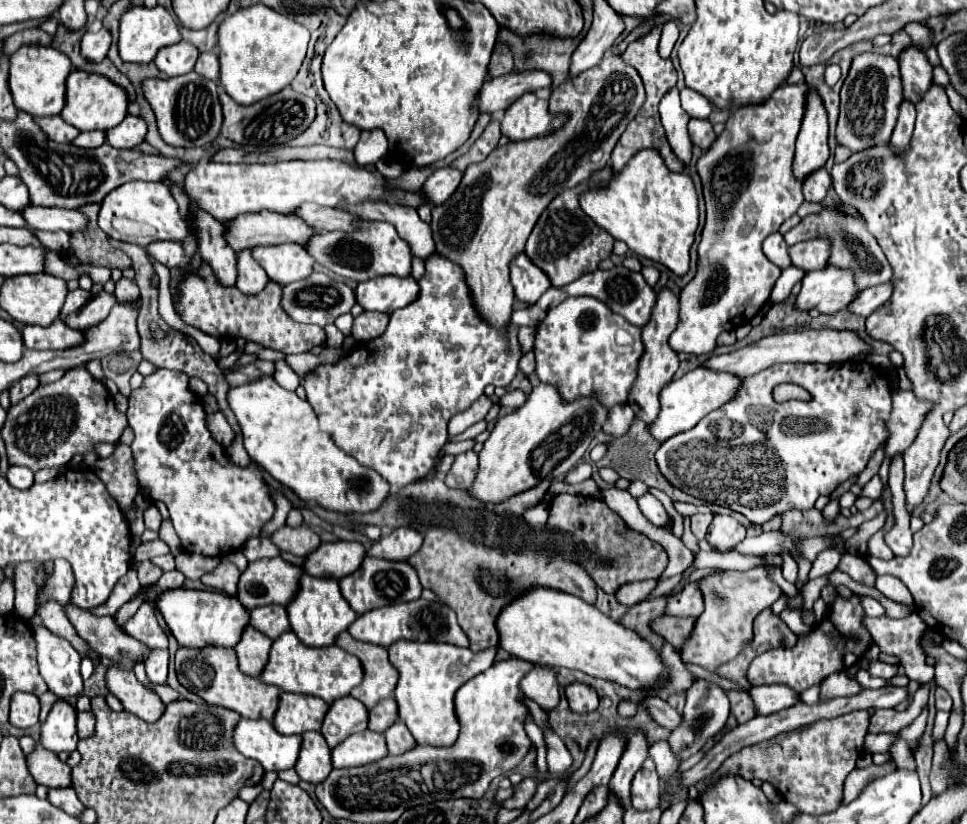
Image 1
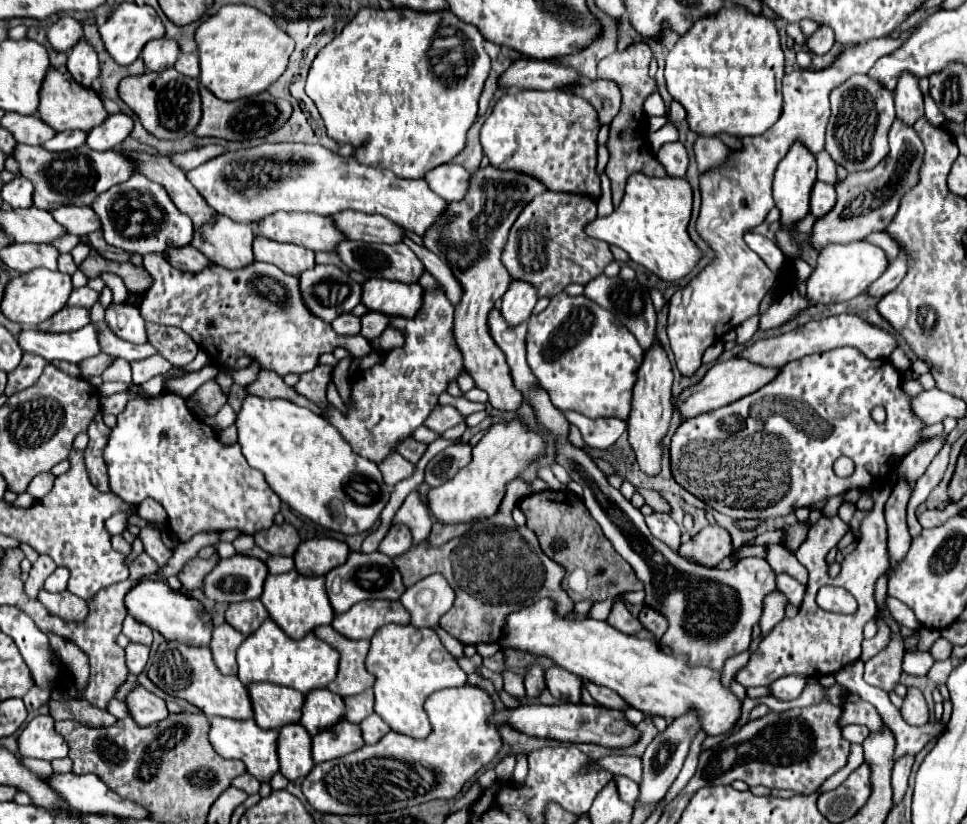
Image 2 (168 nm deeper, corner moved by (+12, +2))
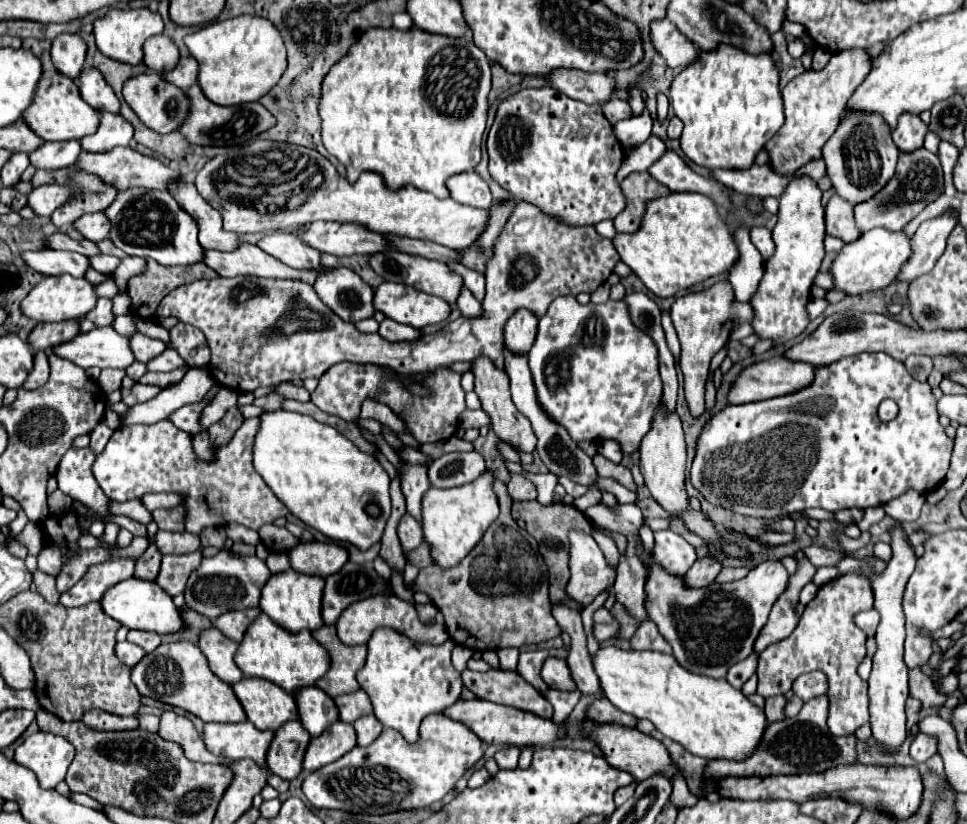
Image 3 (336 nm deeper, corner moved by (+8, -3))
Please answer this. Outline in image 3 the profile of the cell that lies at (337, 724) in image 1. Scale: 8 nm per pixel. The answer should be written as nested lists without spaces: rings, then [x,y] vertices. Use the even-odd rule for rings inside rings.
[[[303,687],[295,693],[295,703],[299,709],[299,721],[311,733],[311,737],[321,735],[331,723],[339,721],[339,711],[333,697],[319,687]]]

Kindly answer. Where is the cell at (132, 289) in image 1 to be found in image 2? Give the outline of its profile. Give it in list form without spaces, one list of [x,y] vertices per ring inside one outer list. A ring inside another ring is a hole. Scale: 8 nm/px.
[[[131,302],[121,304],[121,306],[111,304],[105,310],[105,322],[113,334],[117,334],[119,338],[123,338],[131,344],[145,344],[147,342],[145,322],[139,314],[139,308]]]

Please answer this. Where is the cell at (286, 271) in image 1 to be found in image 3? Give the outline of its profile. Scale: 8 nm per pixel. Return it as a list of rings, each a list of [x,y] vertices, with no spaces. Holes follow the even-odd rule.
[[[277,231],[263,237],[257,247],[261,247],[263,251],[267,251],[267,255],[279,259],[281,263],[293,269],[313,271],[315,267],[321,267],[321,253],[313,247],[307,247],[299,237],[287,231]]]

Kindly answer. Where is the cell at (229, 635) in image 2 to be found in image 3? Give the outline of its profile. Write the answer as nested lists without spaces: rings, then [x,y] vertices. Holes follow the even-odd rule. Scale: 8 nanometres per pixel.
[[[215,627],[205,629],[201,633],[199,647],[201,647],[201,651],[207,657],[211,671],[221,681],[233,685],[233,683],[237,683],[243,677],[243,673],[239,671],[239,667],[233,661],[239,643],[235,643],[233,639],[227,639],[219,629],[215,629]]]

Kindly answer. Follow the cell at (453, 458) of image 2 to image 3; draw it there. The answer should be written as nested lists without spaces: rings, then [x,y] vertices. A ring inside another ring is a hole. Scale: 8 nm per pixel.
[[[477,451],[445,453],[429,465],[431,487],[461,487],[475,481],[485,471],[485,461]]]

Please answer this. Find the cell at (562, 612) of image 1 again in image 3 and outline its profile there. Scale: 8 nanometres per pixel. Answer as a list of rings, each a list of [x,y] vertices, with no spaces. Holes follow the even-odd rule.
[[[599,647],[595,655],[591,655],[595,673],[601,681],[605,697],[623,713],[629,713],[639,719],[649,719],[657,731],[665,737],[681,743],[693,755],[699,755],[707,761],[711,759],[745,759],[757,747],[767,719],[765,713],[755,707],[739,689],[735,689],[725,677],[711,679],[707,675],[695,675],[681,667],[673,655],[665,655],[659,651],[635,651],[635,649],[619,649],[619,647]]]

